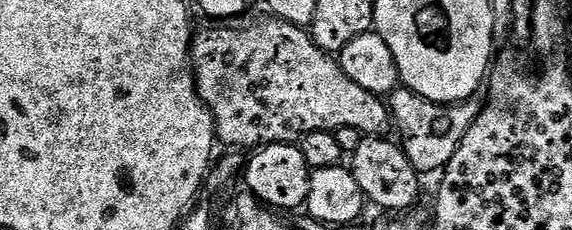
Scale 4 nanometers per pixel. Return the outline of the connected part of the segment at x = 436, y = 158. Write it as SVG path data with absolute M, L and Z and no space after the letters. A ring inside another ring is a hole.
M396 88L389 96L389 118L399 129L398 141L403 147L409 164L420 176L442 171L453 160L453 152L461 144L465 132L477 120L481 106L475 100L444 104L434 102L417 92L406 88Z

